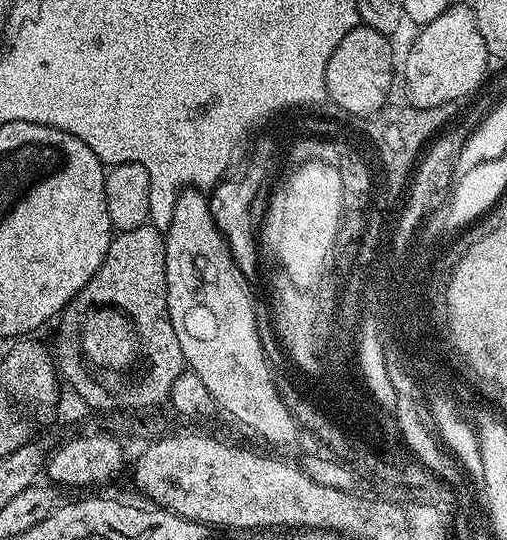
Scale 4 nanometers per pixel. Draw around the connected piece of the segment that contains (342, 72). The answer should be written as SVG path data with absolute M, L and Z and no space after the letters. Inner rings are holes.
M356 24L352 30L347 31L345 40L341 40L341 44L332 46L329 64L323 67L323 89L332 104L339 106L345 112L370 116L378 113L381 104L389 101L391 85L396 76L397 67L393 60L393 52L389 48L389 40L385 40L385 36L381 36L381 32L377 32L373 28Z

